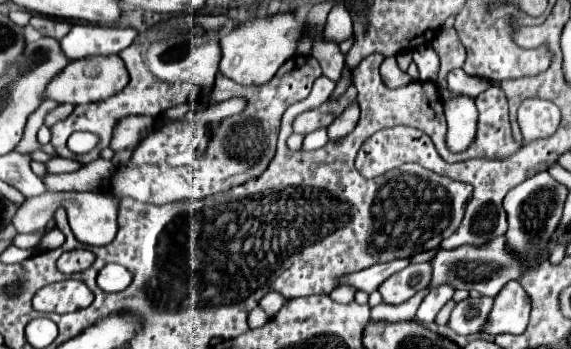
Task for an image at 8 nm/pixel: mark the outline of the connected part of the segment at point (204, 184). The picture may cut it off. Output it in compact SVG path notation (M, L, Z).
M312 56L290 58L278 70L274 80L270 80L268 84L258 86L258 88L246 88L246 86L234 84L230 78L226 78L218 72L212 94L210 94L210 106L220 104L228 98L244 98L246 110L242 114L228 116L220 122L216 132L210 136L206 152L192 166L182 166L182 168L176 168L174 172L172 170L166 172L164 164L162 166L126 168L118 176L114 176L114 180L112 180L114 190L124 196L132 196L134 200L140 200L140 202L166 204L166 202L178 202L178 200L202 200L206 196L230 190L238 184L258 178L268 168L270 160L276 154L276 138L278 138L280 118L282 118L284 110L290 104L304 100L310 94L314 80L320 76L322 76L320 64Z

